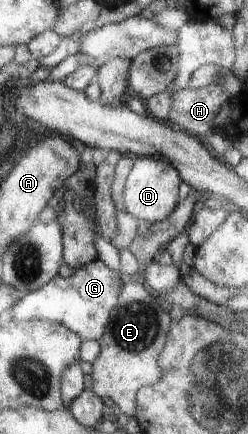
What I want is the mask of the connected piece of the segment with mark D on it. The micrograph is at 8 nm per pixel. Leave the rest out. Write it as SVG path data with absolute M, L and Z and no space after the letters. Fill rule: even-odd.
M140 157L135 160L127 179L125 187L122 190L123 207L132 219L137 218L139 221L147 223L156 223L162 221L175 209L178 198L178 187L181 181L177 169L167 163L165 159L152 157Z

